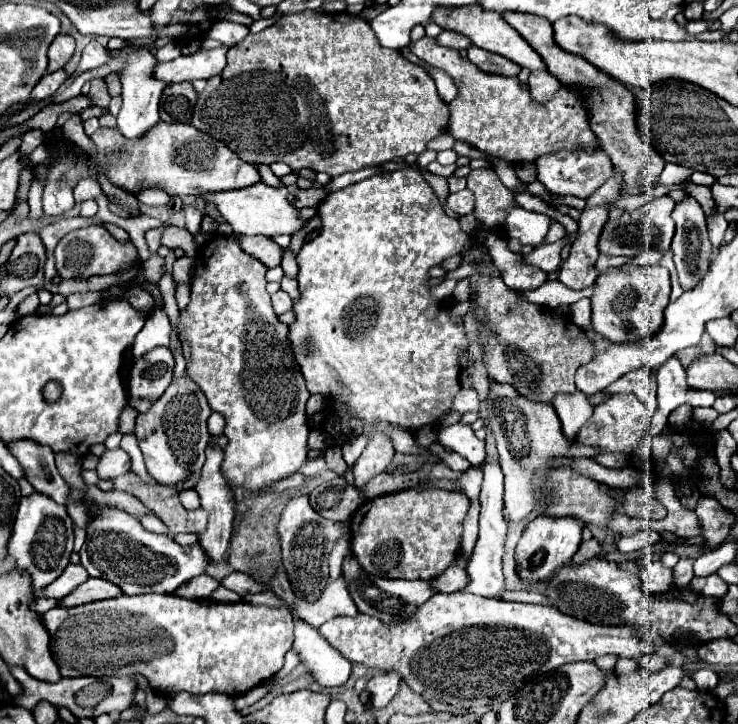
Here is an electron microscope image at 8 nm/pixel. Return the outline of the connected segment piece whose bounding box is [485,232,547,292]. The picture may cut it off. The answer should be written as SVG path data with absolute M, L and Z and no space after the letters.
M495 232L487 234L485 244L487 244L489 252L491 252L495 268L501 272L503 282L509 288L527 292L527 290L539 288L539 286L547 281L547 274L545 272L539 270L539 268L529 266L523 260L523 254L511 252L507 248L507 242L505 242L505 238L501 234L495 234Z

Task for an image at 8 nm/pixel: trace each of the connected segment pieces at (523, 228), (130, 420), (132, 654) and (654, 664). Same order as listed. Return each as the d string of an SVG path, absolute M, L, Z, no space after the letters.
M515 208L509 212L507 220L505 220L505 230L511 238L517 238L523 246L543 246L545 244L545 236L549 232L549 224L551 218L545 214L537 214L537 212L529 212L525 208Z
M127 404L127 406L123 408L123 412L121 412L121 416L119 416L119 432L121 432L121 434L125 434L125 432L133 432L137 414L139 414L139 412L137 412L131 404Z
M143 594L97 600L73 608L53 608L43 614L43 622L51 634L51 654L61 676L135 676L143 674L153 690L163 696L181 690L189 694L227 694L239 696L273 678L285 662L285 654L293 646L293 616L287 608L267 608L247 602L213 602L187 600L175 594Z
M656 655L642 656L638 659L634 659L639 666L645 668L651 672L657 672L667 666L667 660Z

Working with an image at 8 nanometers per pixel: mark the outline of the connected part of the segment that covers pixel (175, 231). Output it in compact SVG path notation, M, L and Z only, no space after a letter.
M167 226L161 234L161 244L167 248L183 248L183 252L191 258L197 254L197 244L193 242L191 234L187 234L185 228Z

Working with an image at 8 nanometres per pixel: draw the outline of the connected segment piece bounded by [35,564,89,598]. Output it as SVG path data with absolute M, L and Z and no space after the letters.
M69 564L67 570L55 582L51 582L51 586L47 586L45 592L35 590L35 596L37 598L41 598L41 596L45 596L45 598L65 598L77 586L81 586L87 578L89 578L89 574L87 574L87 570L81 564L77 564L77 566L75 564Z

